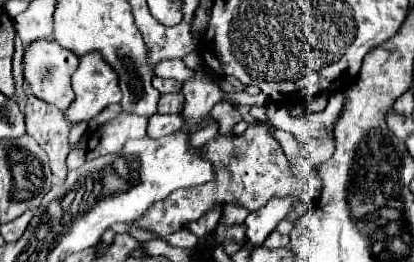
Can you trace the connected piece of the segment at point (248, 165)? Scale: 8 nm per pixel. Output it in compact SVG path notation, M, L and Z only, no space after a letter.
M261 122L249 124L249 128L239 136L217 134L201 148L203 152L207 152L207 160L211 160L215 168L215 180L195 188L175 190L171 192L171 196L167 196L167 200L151 204L151 208L135 220L137 228L153 232L157 234L157 238L165 240L169 234L181 230L185 224L205 216L217 204L239 204L249 212L255 212L263 208L263 204L267 204L271 198L293 196L302 188L302 182L289 168L289 161L281 150L281 144L271 136L271 128Z

